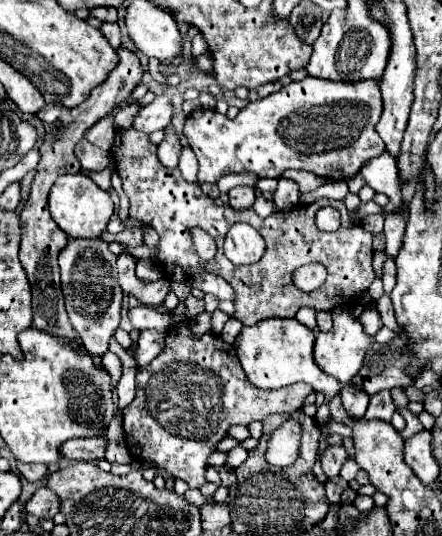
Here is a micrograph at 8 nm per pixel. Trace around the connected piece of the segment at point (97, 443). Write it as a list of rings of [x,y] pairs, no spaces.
[[[91,437],[91,439],[71,439],[61,445],[61,453],[67,459],[75,461],[99,461],[103,459],[103,445],[107,445],[105,437]]]

